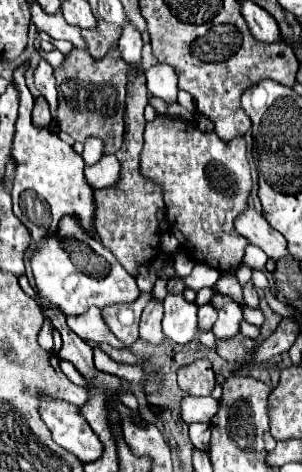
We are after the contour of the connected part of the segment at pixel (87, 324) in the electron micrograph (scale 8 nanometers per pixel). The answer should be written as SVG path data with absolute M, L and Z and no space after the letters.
M91 307L87 313L83 315L75 315L75 317L67 317L67 325L71 327L71 331L75 335L79 335L85 341L93 341L93 343L109 343L117 349L125 349L123 343L119 343L119 339L111 333L111 329L103 323L103 315L101 309Z

